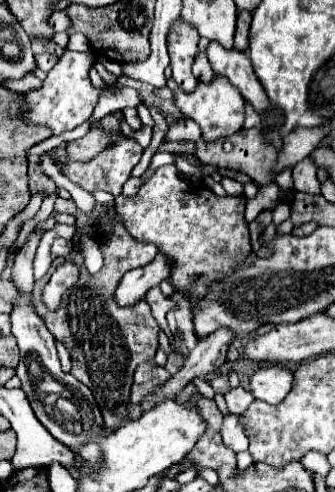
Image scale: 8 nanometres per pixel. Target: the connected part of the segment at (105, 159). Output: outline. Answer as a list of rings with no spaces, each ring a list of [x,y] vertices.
[[[111,113],[111,115],[107,115],[107,117],[103,117],[103,119],[99,121],[99,123],[105,127],[107,133],[111,133],[111,135],[117,137],[117,143],[115,143],[111,149],[99,153],[99,155],[97,155],[95,159],[91,159],[89,163],[73,163],[73,161],[69,163],[67,153],[65,153],[65,143],[59,145],[59,147],[55,149],[55,151],[57,151],[57,157],[65,163],[65,167],[63,167],[63,175],[67,175],[73,183],[77,183],[79,187],[83,187],[85,191],[101,189],[101,191],[107,191],[107,193],[111,193],[113,197],[117,197],[117,195],[121,193],[123,183],[131,177],[133,167],[139,163],[139,159],[141,159],[141,155],[143,155],[143,147],[141,147],[135,139],[125,137],[125,135],[121,133],[121,129],[119,129],[121,117],[123,117],[121,113]]]

